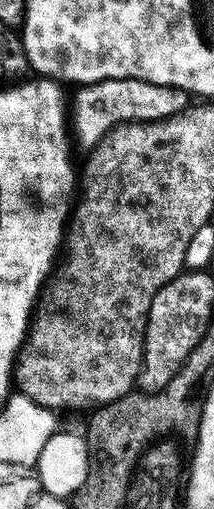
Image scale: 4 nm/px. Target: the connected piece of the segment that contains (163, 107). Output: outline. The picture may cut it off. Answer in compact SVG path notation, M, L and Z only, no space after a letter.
M136 78L91 82L79 87L77 91L78 102L76 114L74 116L73 113L72 116L72 128L73 131L75 128L78 134L77 145L79 142L85 150L94 149L112 129L122 124L150 124L153 120L166 120L169 116L176 116L188 108L188 96L182 89L174 88L170 84L153 84Z

